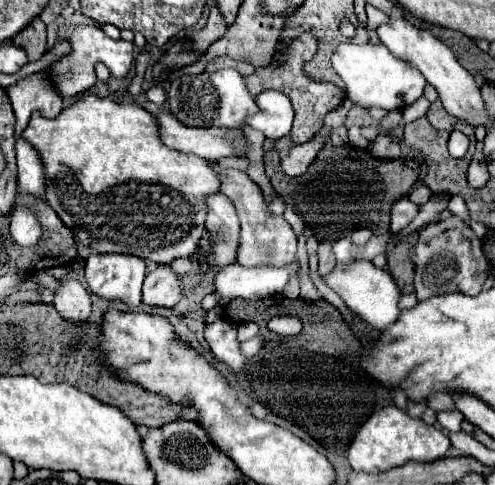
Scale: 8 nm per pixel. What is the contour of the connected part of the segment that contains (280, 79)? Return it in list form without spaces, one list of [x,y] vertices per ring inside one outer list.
[[[300,36],[300,38],[292,40],[290,44],[286,44],[282,50],[278,50],[272,56],[272,60],[270,60],[268,66],[256,68],[256,72],[246,78],[246,86],[248,86],[248,90],[250,90],[252,96],[258,96],[264,90],[278,90],[278,92],[286,94],[292,100],[292,108],[296,112],[294,132],[290,134],[292,146],[310,142],[312,136],[316,136],[316,132],[322,130],[326,114],[330,110],[334,110],[336,106],[340,106],[342,100],[344,100],[344,92],[338,86],[326,84],[326,82],[312,82],[310,78],[304,76],[302,66],[314,54],[316,54],[316,38],[314,36]]]

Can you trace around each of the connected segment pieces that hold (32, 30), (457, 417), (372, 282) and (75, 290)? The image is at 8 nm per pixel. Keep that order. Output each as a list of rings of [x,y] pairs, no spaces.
[[[34,18],[30,22],[30,28],[22,30],[16,38],[12,38],[14,46],[20,46],[30,62],[36,62],[46,52],[46,24],[40,18]]]
[[[444,410],[444,412],[438,412],[438,422],[446,430],[450,430],[450,432],[458,432],[462,420],[464,420],[464,416],[462,416],[460,410]]]
[[[356,260],[352,264],[338,264],[328,276],[326,284],[344,300],[344,304],[368,326],[372,326],[378,332],[384,332],[390,324],[394,324],[400,316],[398,300],[402,292],[398,290],[394,278],[390,276],[388,270],[376,268],[368,260]]]
[[[64,280],[60,282],[58,290],[54,292],[54,308],[58,314],[74,324],[80,324],[92,312],[90,292],[78,280]]]

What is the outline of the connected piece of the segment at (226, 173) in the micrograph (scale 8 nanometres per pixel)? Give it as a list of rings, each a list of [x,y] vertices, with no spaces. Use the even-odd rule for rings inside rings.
[[[218,166],[218,174],[222,180],[220,192],[226,194],[236,206],[242,234],[238,248],[238,264],[242,266],[260,266],[260,264],[284,264],[296,258],[296,234],[290,224],[282,216],[270,216],[266,210],[266,202],[262,198],[262,190],[246,172],[240,170],[224,170]]]

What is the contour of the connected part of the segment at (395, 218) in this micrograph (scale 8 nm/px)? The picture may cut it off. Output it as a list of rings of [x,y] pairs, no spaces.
[[[400,198],[392,206],[392,222],[390,222],[390,232],[398,234],[402,232],[418,214],[418,206],[412,204],[408,198]]]

